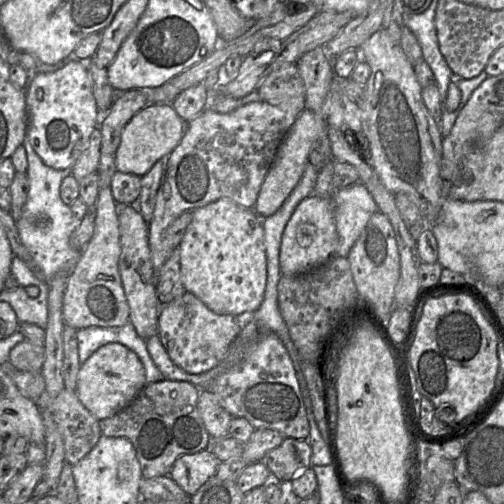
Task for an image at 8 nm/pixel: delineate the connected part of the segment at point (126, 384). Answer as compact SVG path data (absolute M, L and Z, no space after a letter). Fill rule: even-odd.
M109 343L81 364L76 393L83 406L101 421L127 407L146 384L145 368L137 354L122 344Z

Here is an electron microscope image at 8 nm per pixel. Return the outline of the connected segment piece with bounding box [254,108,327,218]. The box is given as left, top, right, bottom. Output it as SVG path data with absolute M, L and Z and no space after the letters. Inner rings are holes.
M305 108L280 143L272 165L262 183L254 206L254 211L261 218L273 215L282 206L300 181L309 163L309 151L312 144L325 134L327 134L326 120Z

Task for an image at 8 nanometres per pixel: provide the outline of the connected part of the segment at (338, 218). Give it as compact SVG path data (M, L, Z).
M358 181L334 194L333 209L338 233L335 255L347 258L370 217L378 208L366 186Z

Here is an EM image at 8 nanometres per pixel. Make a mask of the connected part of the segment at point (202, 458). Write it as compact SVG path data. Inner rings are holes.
M208 449L193 454L184 454L176 459L170 477L189 496L211 477L216 475L220 460Z

